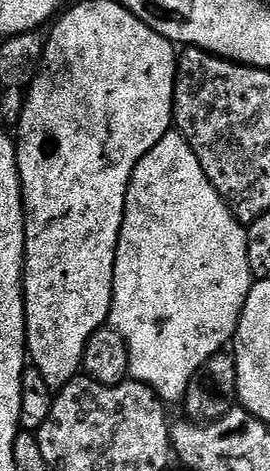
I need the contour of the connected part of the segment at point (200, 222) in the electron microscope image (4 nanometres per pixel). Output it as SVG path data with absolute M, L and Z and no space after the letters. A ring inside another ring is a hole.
M177 129L160 137L144 153L126 194L108 323L128 345L130 379L148 385L167 405L181 404L200 365L233 340L252 286L246 233L247 228L231 213L220 193L216 193L212 181L208 181L208 173L196 161L192 145Z

